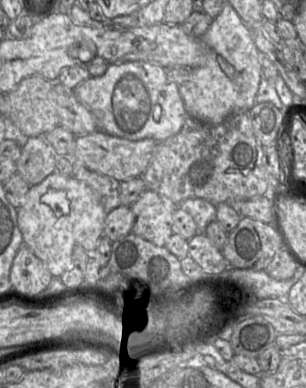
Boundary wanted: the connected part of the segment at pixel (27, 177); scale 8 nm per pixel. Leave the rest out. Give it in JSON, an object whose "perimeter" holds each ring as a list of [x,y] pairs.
{"perimeter":[[[43,136],[29,137],[16,161],[16,173],[30,186],[39,184],[56,171],[59,157]]]}

